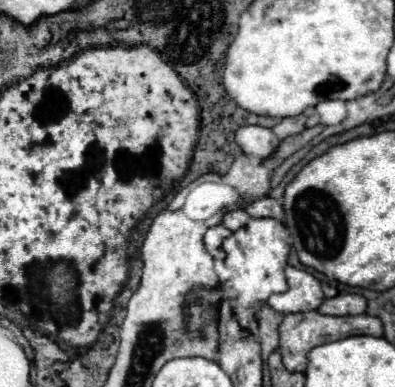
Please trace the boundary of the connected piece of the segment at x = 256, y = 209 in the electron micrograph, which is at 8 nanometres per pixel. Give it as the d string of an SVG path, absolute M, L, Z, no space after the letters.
M262 196L262 198L256 198L254 202L246 204L244 210L252 216L252 218L278 218L282 220L284 218L284 210L282 210L282 204L270 196Z

